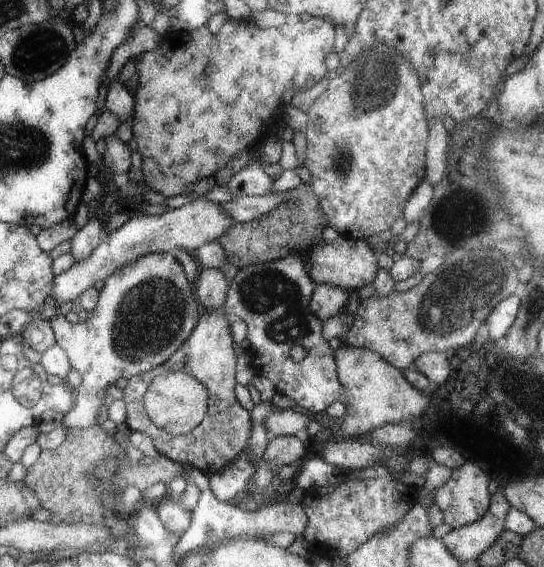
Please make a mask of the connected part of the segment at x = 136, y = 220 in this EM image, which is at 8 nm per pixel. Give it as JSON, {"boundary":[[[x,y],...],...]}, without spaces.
{"boundary":[[[193,198],[191,202],[168,209],[165,213],[155,216],[135,216],[123,223],[120,228],[113,230],[106,237],[101,238],[99,244],[89,254],[88,258],[79,260],[71,268],[54,276],[51,288],[51,300],[59,308],[63,304],[76,300],[77,296],[94,286],[95,282],[103,281],[114,270],[155,252],[170,252],[173,249],[193,253],[195,249],[205,243],[219,238],[227,228],[231,228],[231,216],[227,216],[219,204],[209,200]]]}

